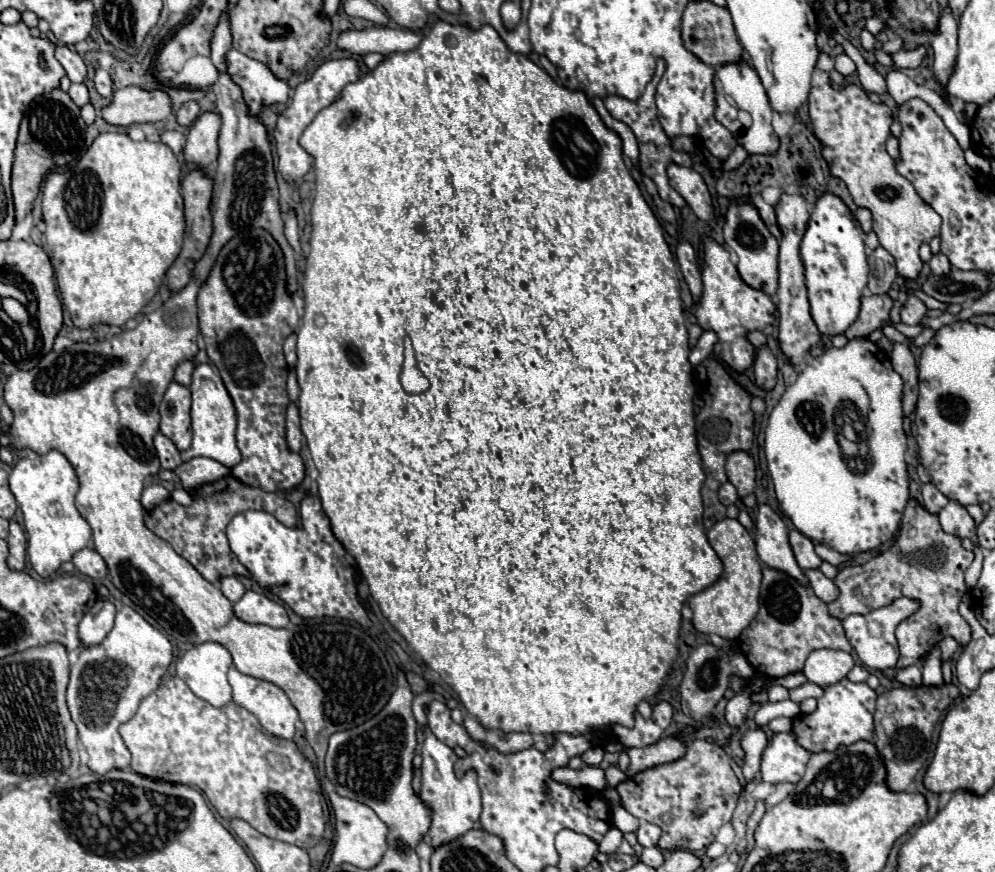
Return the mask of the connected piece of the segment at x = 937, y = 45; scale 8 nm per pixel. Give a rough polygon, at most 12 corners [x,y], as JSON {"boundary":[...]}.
{"boundary":[[942,10],[932,36],[934,80],[946,88],[956,64],[956,22]]}

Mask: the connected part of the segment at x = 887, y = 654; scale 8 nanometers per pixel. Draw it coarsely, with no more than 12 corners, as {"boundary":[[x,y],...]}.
{"boundary":[[884,608],[842,620],[868,668],[898,660],[898,642]]}

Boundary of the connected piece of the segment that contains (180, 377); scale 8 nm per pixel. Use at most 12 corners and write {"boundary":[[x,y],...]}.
{"boundary":[[186,360],[176,368],[174,380],[188,386],[194,362]]}

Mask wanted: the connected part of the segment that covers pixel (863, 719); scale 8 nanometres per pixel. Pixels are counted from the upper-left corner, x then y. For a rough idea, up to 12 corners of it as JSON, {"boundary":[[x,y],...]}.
{"boundary":[[848,678],[794,720],[806,750],[874,740],[876,692]]}

